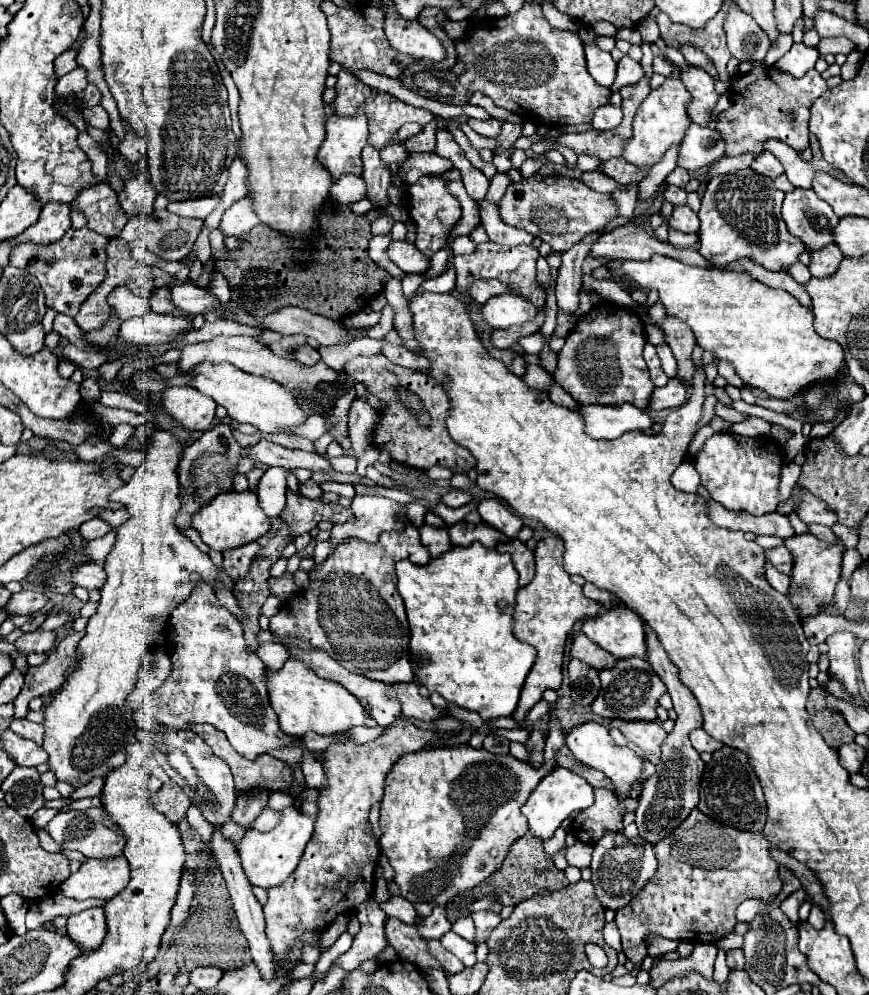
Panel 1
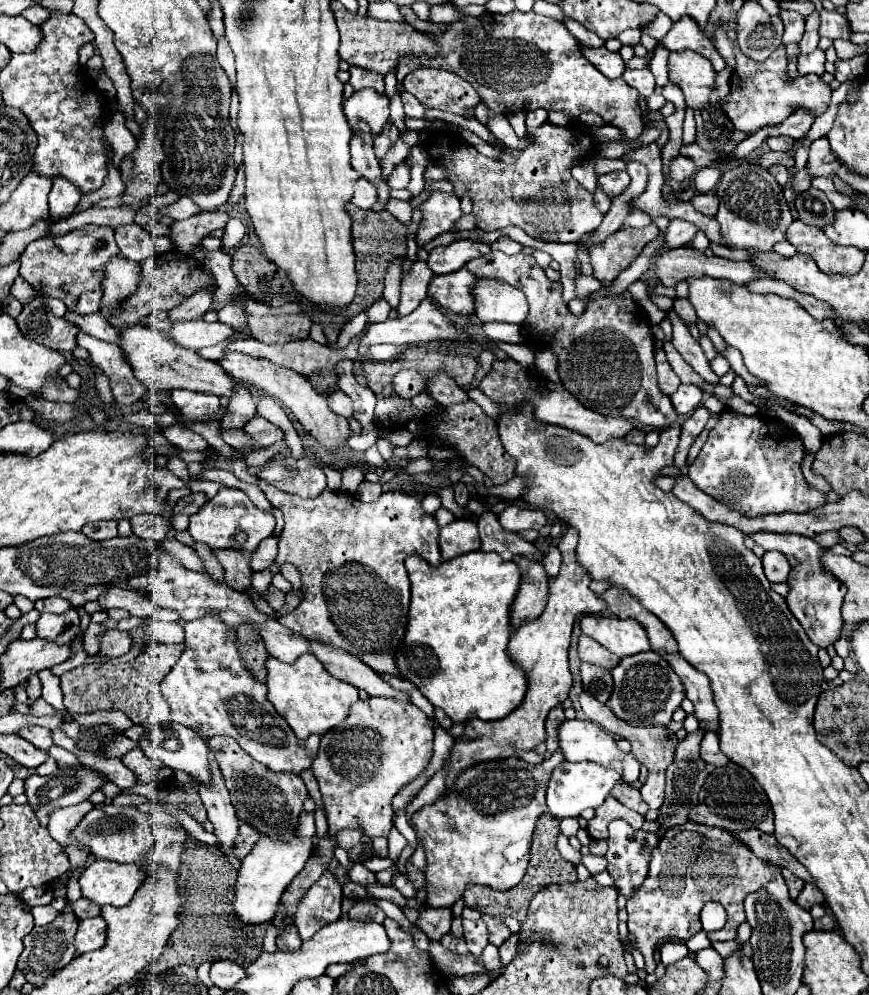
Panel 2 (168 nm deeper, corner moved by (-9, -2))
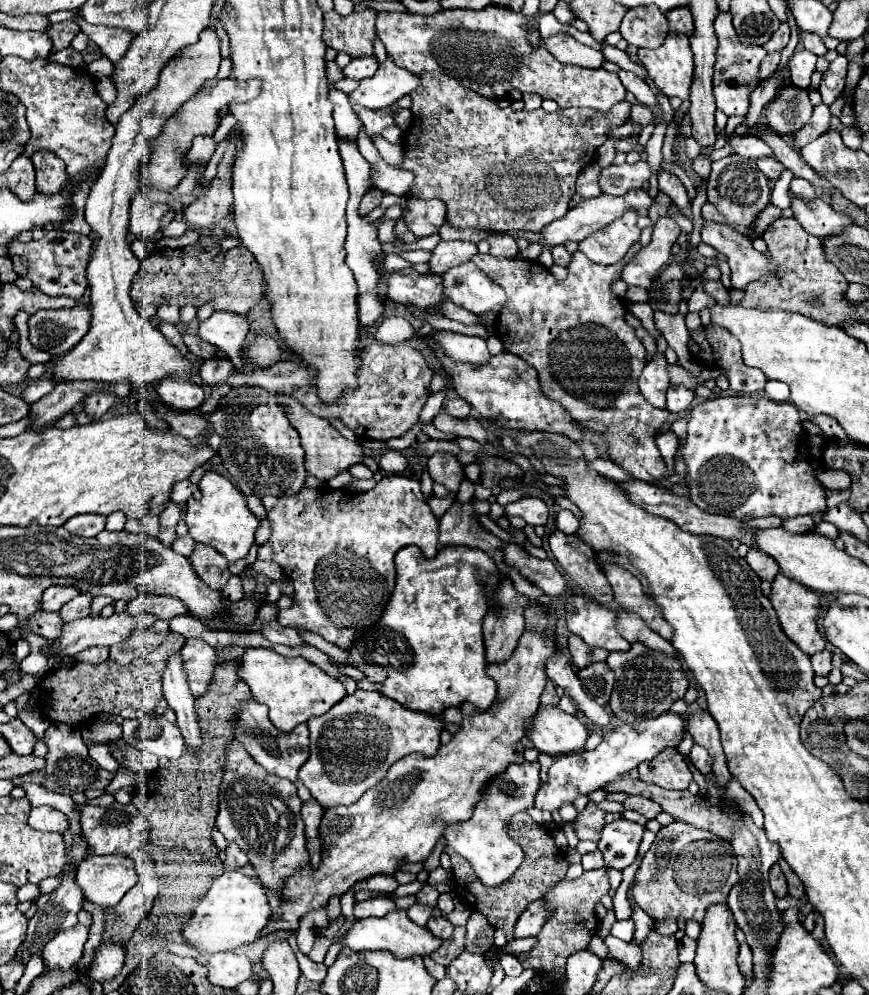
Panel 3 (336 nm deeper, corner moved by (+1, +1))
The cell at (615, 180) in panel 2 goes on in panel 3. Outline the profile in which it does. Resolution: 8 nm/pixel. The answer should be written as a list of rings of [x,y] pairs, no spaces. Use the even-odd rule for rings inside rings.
[[[589,164],[575,182],[575,190],[581,198],[595,198],[601,194],[601,190],[597,188],[597,176],[599,176],[599,166],[597,164]]]

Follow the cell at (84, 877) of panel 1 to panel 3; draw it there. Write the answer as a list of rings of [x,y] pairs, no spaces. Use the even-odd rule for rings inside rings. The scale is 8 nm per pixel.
[[[89,854],[77,870],[77,884],[85,898],[101,908],[115,906],[123,894],[137,884],[137,880],[139,872],[129,856]]]

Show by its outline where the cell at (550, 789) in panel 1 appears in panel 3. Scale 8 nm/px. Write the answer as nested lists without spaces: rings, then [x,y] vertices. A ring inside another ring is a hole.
[[[663,712],[657,718],[643,720],[637,724],[615,726],[605,734],[605,740],[601,740],[601,744],[595,750],[579,756],[569,754],[553,762],[553,766],[549,768],[549,784],[541,786],[535,796],[535,808],[551,812],[555,808],[561,808],[563,802],[573,802],[579,794],[589,794],[593,790],[599,790],[601,786],[615,780],[617,776],[631,772],[641,762],[653,760],[661,750],[677,748],[683,740],[683,734],[685,734],[683,716],[675,712]]]

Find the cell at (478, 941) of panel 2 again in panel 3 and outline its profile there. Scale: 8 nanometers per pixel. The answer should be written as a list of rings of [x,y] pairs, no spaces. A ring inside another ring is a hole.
[[[455,928],[453,936],[445,940],[441,948],[431,954],[431,958],[441,966],[449,966],[451,960],[455,960],[463,952],[463,948],[465,948],[465,928]]]

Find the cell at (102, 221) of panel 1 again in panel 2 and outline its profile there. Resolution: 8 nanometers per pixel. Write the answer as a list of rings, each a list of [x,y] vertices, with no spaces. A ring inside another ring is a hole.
[[[121,225],[115,229],[115,241],[121,255],[131,261],[143,261],[153,255],[153,241],[147,229],[139,225]]]

